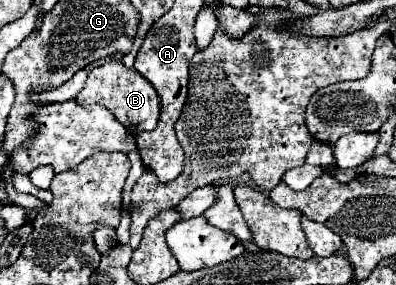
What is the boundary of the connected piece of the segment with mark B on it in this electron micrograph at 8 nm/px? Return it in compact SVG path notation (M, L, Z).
M108 61L100 67L94 67L88 73L88 81L84 89L78 93L76 103L78 105L92 105L92 103L104 105L128 129L130 135L152 131L160 115L160 99L156 95L156 89L136 69L124 67L120 61Z

